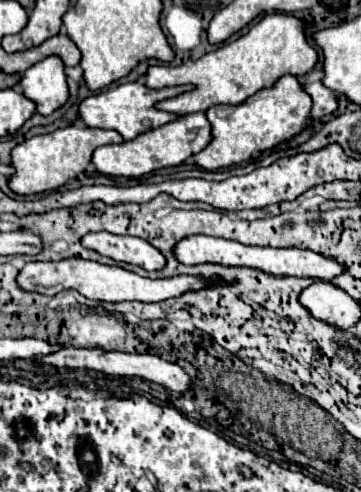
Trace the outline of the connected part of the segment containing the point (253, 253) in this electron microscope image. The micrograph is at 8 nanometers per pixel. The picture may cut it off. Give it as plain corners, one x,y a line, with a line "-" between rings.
193,235
185,237
185,241
177,243
177,259
185,265
199,265
199,263
219,263
225,267
251,267
259,269
271,277
311,277
311,279
333,279
343,271
337,261
327,259
319,253
313,253
309,249
273,249
273,247
249,247
241,245
237,241
219,239
219,237
207,237
207,235

